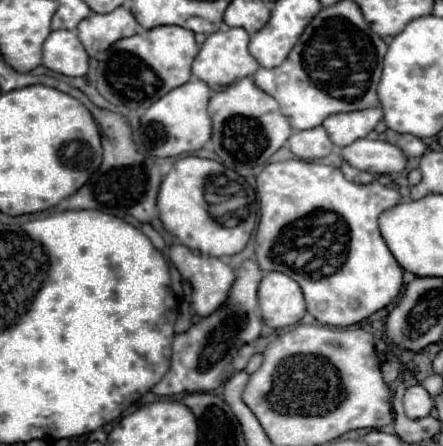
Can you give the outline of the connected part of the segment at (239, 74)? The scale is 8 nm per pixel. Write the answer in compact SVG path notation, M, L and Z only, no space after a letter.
M229 28L225 32L221 32L221 30L213 32L201 44L201 50L193 60L193 76L217 90L221 86L229 86L229 82L235 82L237 78L245 78L245 74L249 74L249 76L255 74L259 64L249 54L247 46L249 46L249 34L245 30L241 30L241 28Z

